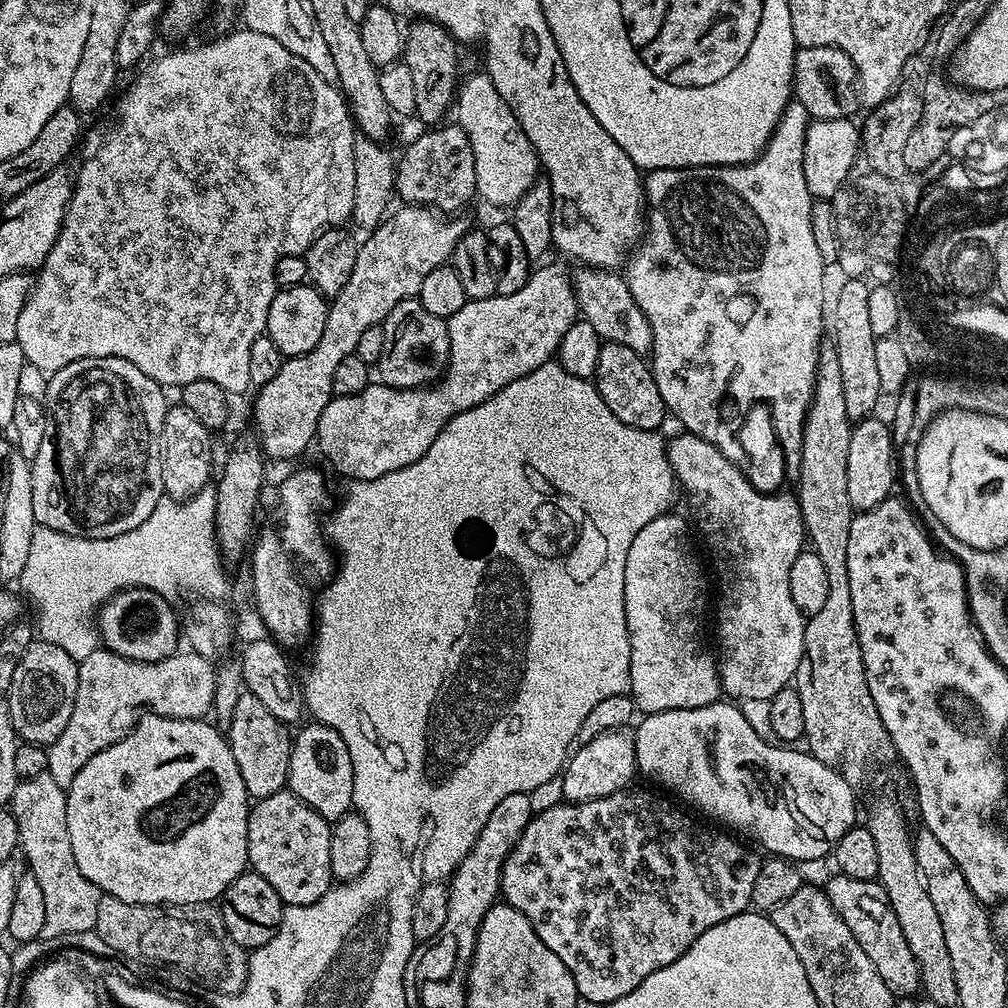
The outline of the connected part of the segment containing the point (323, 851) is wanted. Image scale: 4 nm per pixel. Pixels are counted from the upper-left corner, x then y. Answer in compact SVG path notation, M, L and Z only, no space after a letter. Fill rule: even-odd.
M291 790L256 800L248 813L248 863L289 904L313 904L333 887L330 846L333 825Z

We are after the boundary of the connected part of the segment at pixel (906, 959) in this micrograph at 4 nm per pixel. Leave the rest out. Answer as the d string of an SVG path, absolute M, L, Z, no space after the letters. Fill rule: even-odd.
M835 875L829 878L828 886L826 885L829 902L861 944L866 957L877 967L878 974L888 984L889 990L900 998L910 995L911 992L919 993L922 988L920 968L906 942L906 934L902 934L902 926L898 926L898 918L890 906L886 890L876 880Z

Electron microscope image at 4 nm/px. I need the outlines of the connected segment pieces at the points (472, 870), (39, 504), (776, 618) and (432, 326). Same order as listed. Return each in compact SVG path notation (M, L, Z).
M527 792L506 794L498 806L486 818L478 838L465 856L460 859L460 865L447 881L448 909L446 920L439 936L450 936L456 942L458 954L462 954L462 962L471 961L472 951L476 945L476 932L480 929L482 918L493 904L497 903L500 891L500 871L510 849L522 834L534 815L533 797Z
M87 356L70 362L70 366L62 366L62 370L51 373L48 381L48 399L44 405L46 435L42 437L42 446L38 450L38 454L30 461L34 478L34 518L39 527L58 530L71 536L89 536L91 540L97 540L126 534L130 530L134 530L134 526L142 526L142 522L146 522L146 518L150 518L150 514L154 514L154 506L158 506L158 502L164 496L160 435L170 407L169 401L164 401L164 392L165 389L162 385L156 380L151 380L146 374L142 374L142 370L138 370L138 366L113 356L106 358Z
M681 435L667 441L668 461L672 464L677 485L688 495L696 528L704 535L704 544L712 555L712 564L720 579L720 593L716 596L716 632L720 635L720 648L725 652L724 661L721 659L718 664L723 695L736 702L771 700L778 690L795 681L804 653L806 618L798 606L794 606L794 598L790 596L790 566L794 566L794 558L806 548L800 501L795 495L759 492L749 477L736 469L735 462L727 460L718 449L711 448L707 439Z
M418 298L398 302L398 306L390 310L382 327L384 345L378 365L379 379L392 388L415 388L427 383L432 374L432 360L448 356L450 338L447 319L430 314L430 310L426 310L426 306Z

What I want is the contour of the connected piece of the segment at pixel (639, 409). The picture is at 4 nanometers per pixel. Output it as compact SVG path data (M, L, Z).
M613 342L601 343L594 383L602 394L602 402L610 406L610 414L615 414L621 422L626 422L626 426L651 432L661 427L659 424L666 417L662 394L658 394L649 361L641 353L630 350L630 346Z

